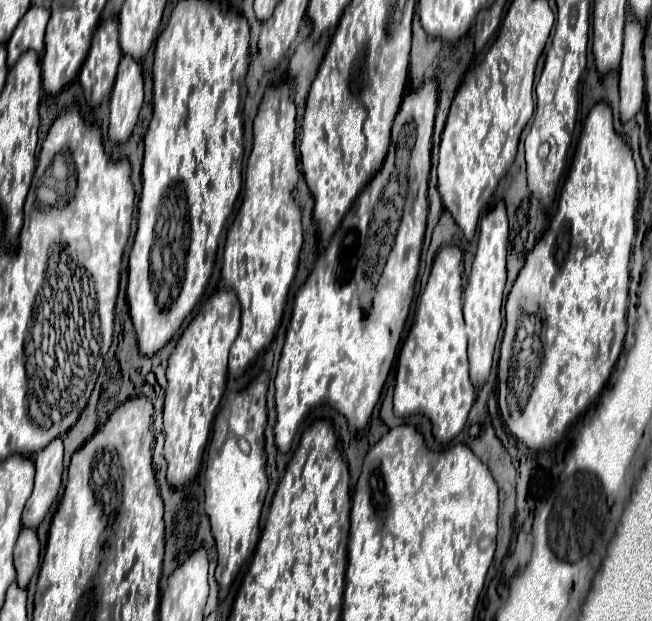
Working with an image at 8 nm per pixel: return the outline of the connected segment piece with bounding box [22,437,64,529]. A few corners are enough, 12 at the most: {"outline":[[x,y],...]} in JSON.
{"outline":[[64,443],[36,455],[36,483],[22,515],[38,529],[58,497]]}

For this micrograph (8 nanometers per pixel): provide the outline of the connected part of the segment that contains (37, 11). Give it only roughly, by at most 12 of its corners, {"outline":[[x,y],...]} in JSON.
{"outline":[[32,5],[8,41],[8,67],[44,51],[50,11]]}

